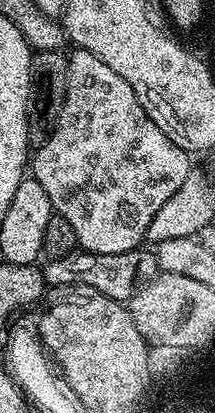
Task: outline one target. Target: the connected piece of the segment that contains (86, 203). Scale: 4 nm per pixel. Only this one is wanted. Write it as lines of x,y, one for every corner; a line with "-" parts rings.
71,49
68,54
64,108
54,131
32,154
32,177
48,192
56,214
64,216
76,231
79,247
88,252
128,252
143,245
148,224
168,204
169,198
192,173
191,155
181,150
144,112
136,92
121,76
116,76
104,60
87,50

